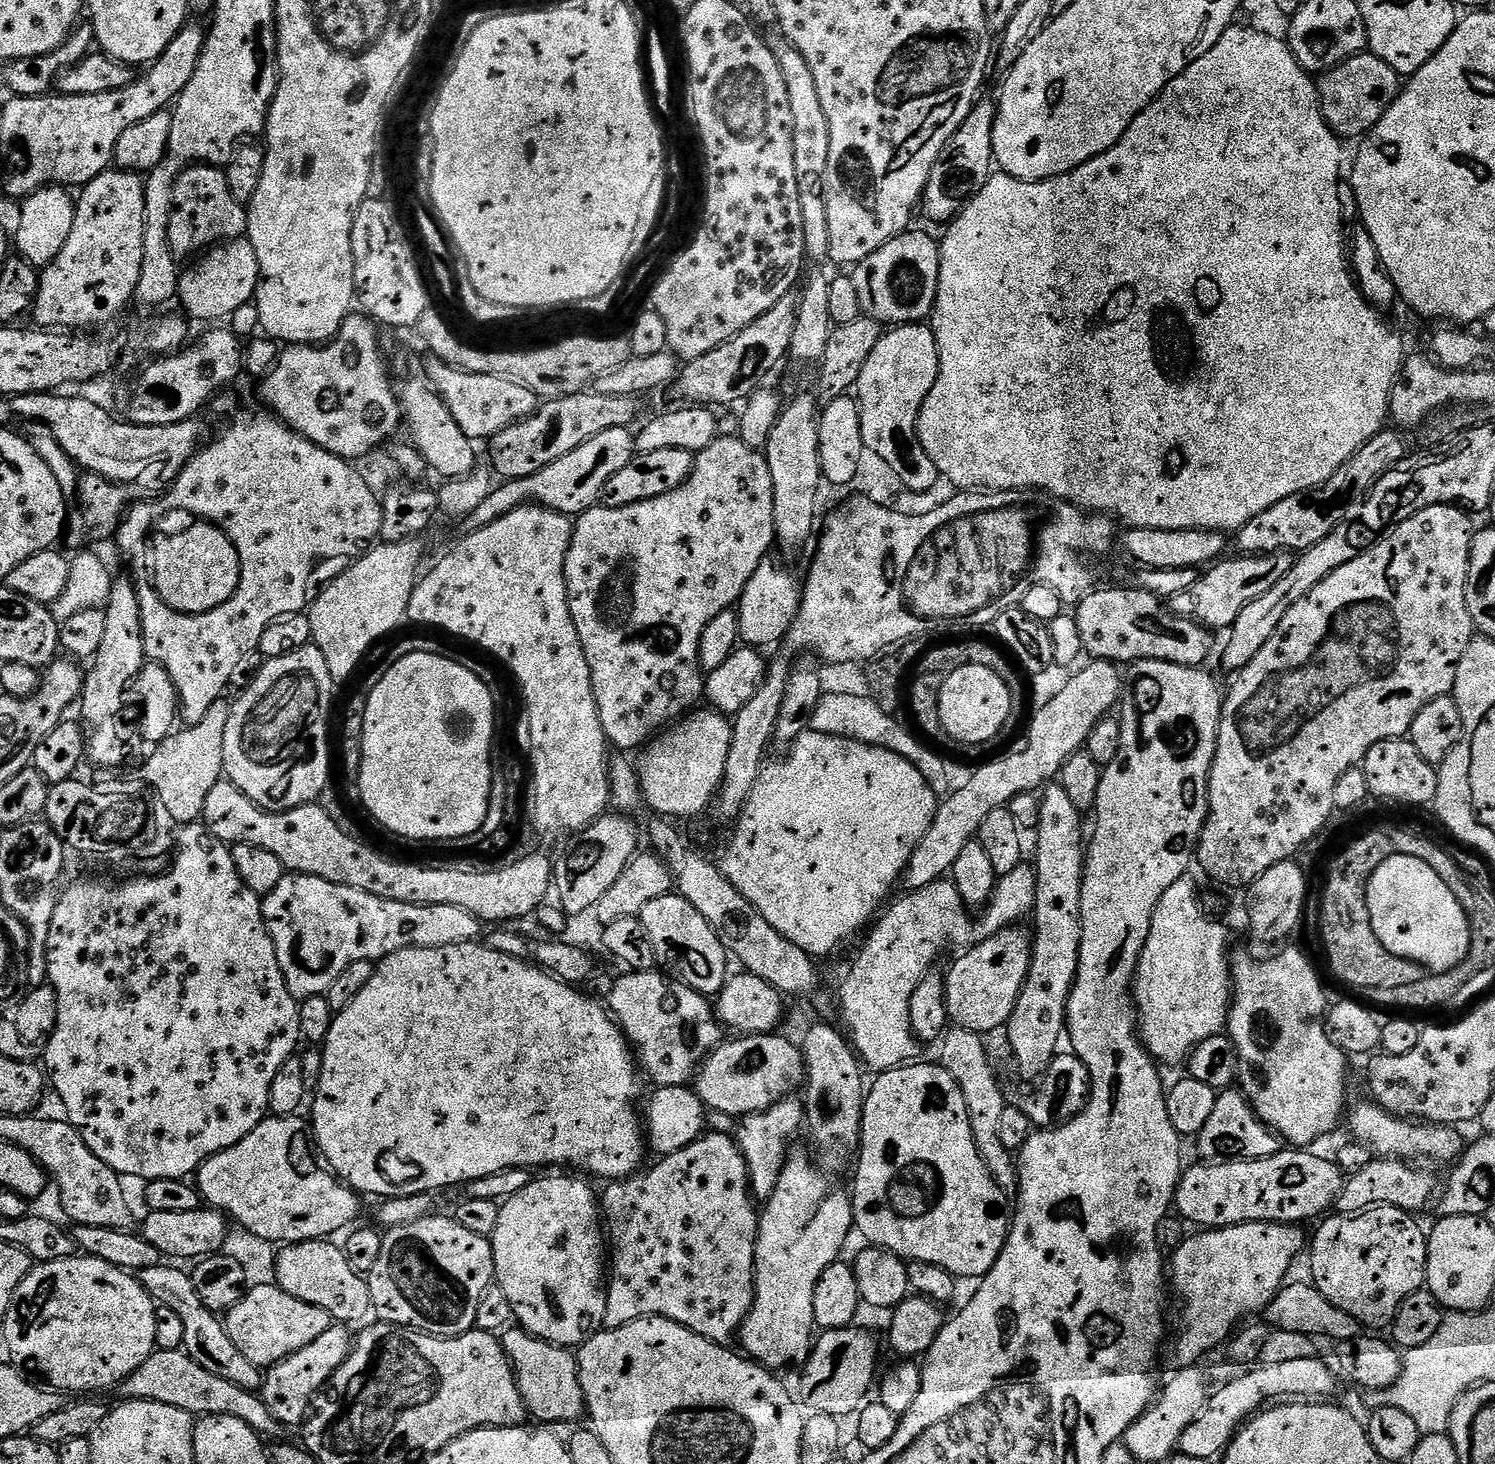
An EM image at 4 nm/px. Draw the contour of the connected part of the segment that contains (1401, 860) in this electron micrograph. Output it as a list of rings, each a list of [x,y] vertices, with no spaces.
[[[1395,855],[1368,877],[1368,909],[1378,942],[1398,958],[1413,960],[1432,974],[1452,971],[1472,952],[1474,925],[1460,905],[1456,890],[1442,882],[1424,856]]]

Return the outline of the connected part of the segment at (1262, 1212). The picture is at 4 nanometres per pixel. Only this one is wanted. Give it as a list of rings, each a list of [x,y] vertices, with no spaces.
[[[1281,1150],[1270,1158],[1225,1164],[1196,1162],[1193,1168],[1183,1169],[1180,1184],[1176,1187],[1174,1208],[1180,1220],[1189,1225],[1197,1224],[1195,1227],[1200,1230],[1215,1230],[1229,1228],[1235,1224],[1254,1223],[1300,1226],[1305,1223],[1303,1220],[1319,1221],[1335,1205],[1340,1191],[1344,1189],[1345,1179],[1346,1173],[1342,1171],[1335,1159],[1328,1157],[1327,1160],[1324,1156],[1315,1156],[1312,1150]]]

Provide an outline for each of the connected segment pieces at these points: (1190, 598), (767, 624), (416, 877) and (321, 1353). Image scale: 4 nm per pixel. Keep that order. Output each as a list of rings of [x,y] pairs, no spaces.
[[[1275,552],[1265,556],[1240,554],[1237,557],[1237,560],[1224,558],[1211,565],[1194,582],[1194,586],[1190,586],[1190,590],[1182,590],[1182,594],[1171,597],[1172,611],[1188,620],[1195,620],[1209,630],[1231,629],[1234,618],[1238,618],[1238,614],[1242,614],[1242,610],[1246,610],[1246,606],[1254,602],[1254,598],[1262,598],[1262,594],[1266,594],[1270,586],[1275,586],[1278,578],[1290,571],[1294,563],[1291,552]]]
[[[772,558],[763,560],[758,570],[754,570],[750,582],[746,582],[738,601],[740,640],[747,647],[757,650],[765,650],[779,640],[781,643],[792,629],[792,623],[800,609],[801,591],[801,581],[795,580],[782,565],[775,564]]]
[[[222,778],[206,794],[202,817],[208,828],[226,845],[253,844],[270,850],[292,874],[317,876],[326,882],[350,886],[378,898],[403,904],[429,904],[430,906],[462,906],[470,910],[481,922],[511,922],[531,916],[545,903],[544,895],[553,887],[554,864],[536,850],[532,856],[515,863],[510,869],[493,867],[492,872],[479,870],[466,873],[459,866],[452,868],[423,868],[420,864],[403,864],[375,852],[360,838],[346,834],[319,803],[304,804],[289,812],[266,812],[259,808],[232,781]]]
[[[333,1322],[326,1334],[314,1338],[310,1346],[302,1346],[294,1354],[290,1354],[282,1362],[273,1364],[264,1372],[264,1384],[259,1395],[266,1402],[266,1410],[284,1424],[285,1429],[299,1429],[310,1415],[310,1409],[317,1396],[328,1387],[328,1381],[346,1362],[352,1352],[353,1333],[348,1333],[343,1323]]]

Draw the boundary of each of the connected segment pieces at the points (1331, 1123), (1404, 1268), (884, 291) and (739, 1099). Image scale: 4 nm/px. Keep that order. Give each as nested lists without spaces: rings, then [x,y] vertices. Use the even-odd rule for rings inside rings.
[[[1288,946],[1280,956],[1268,961],[1255,960],[1249,954],[1242,954],[1242,956],[1235,960],[1236,957],[1230,964],[1232,974],[1232,1003],[1228,1009],[1226,1032],[1234,1042],[1236,1053],[1238,1054],[1238,1062],[1240,1063],[1240,1071],[1238,1073],[1239,1091],[1243,1092],[1245,1098],[1252,1104],[1252,1109],[1256,1111],[1260,1121],[1267,1124],[1280,1137],[1281,1141],[1288,1143],[1289,1140],[1292,1143],[1289,1145],[1292,1146],[1312,1146],[1315,1140],[1320,1140],[1323,1136],[1330,1135],[1339,1124],[1341,1127],[1342,1121],[1346,1116],[1346,1108],[1344,1112],[1344,1095],[1348,1092],[1349,1057],[1328,1036],[1325,1020],[1330,1011],[1330,999],[1328,1000],[1327,994],[1324,993],[1324,984],[1320,981],[1320,976],[1316,973],[1315,966],[1308,961],[1307,954],[1299,952],[1293,946]]]
[[[1381,1204],[1378,1208],[1370,1208],[1367,1212],[1357,1212],[1354,1216],[1346,1216],[1343,1214],[1332,1214],[1327,1218],[1319,1221],[1316,1233],[1310,1236],[1310,1253],[1313,1258],[1314,1268],[1314,1284],[1316,1289],[1331,1302],[1334,1306],[1338,1306],[1338,1310],[1346,1310],[1346,1314],[1350,1314],[1354,1318],[1358,1318],[1358,1322],[1362,1326],[1370,1327],[1372,1330],[1380,1330],[1383,1326],[1391,1325],[1392,1320],[1396,1316],[1396,1312],[1400,1308],[1400,1304],[1406,1298],[1410,1298],[1410,1294],[1421,1291],[1425,1287],[1426,1277],[1428,1275],[1428,1237],[1425,1229],[1420,1229],[1420,1224],[1416,1221],[1417,1217],[1411,1212],[1403,1212],[1401,1208],[1395,1208],[1389,1204]]]
[[[906,231],[886,242],[886,246],[874,250],[874,254],[861,264],[855,265],[851,278],[854,286],[858,286],[860,311],[867,319],[884,326],[927,321],[936,310],[940,245],[924,232]]]
[[[780,1035],[740,1036],[732,1038],[736,1040],[729,1039],[721,1043],[719,1048],[712,1051],[694,1077],[694,1091],[704,1103],[705,1109],[712,1111],[713,1108],[724,1116],[743,1118],[752,1116],[755,1112],[767,1112],[770,1106],[774,1106],[780,1100],[789,1099],[793,1094],[799,1093],[806,1080],[804,1053],[797,1045],[795,1048],[786,1037]]]

